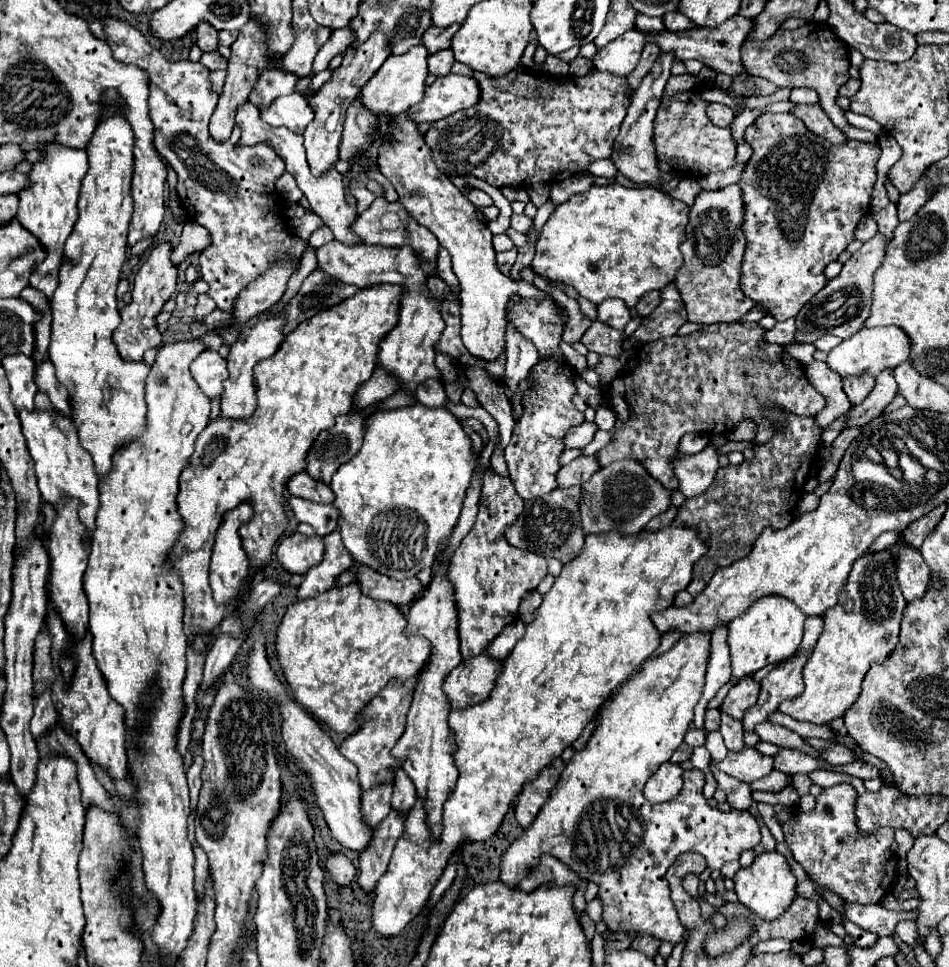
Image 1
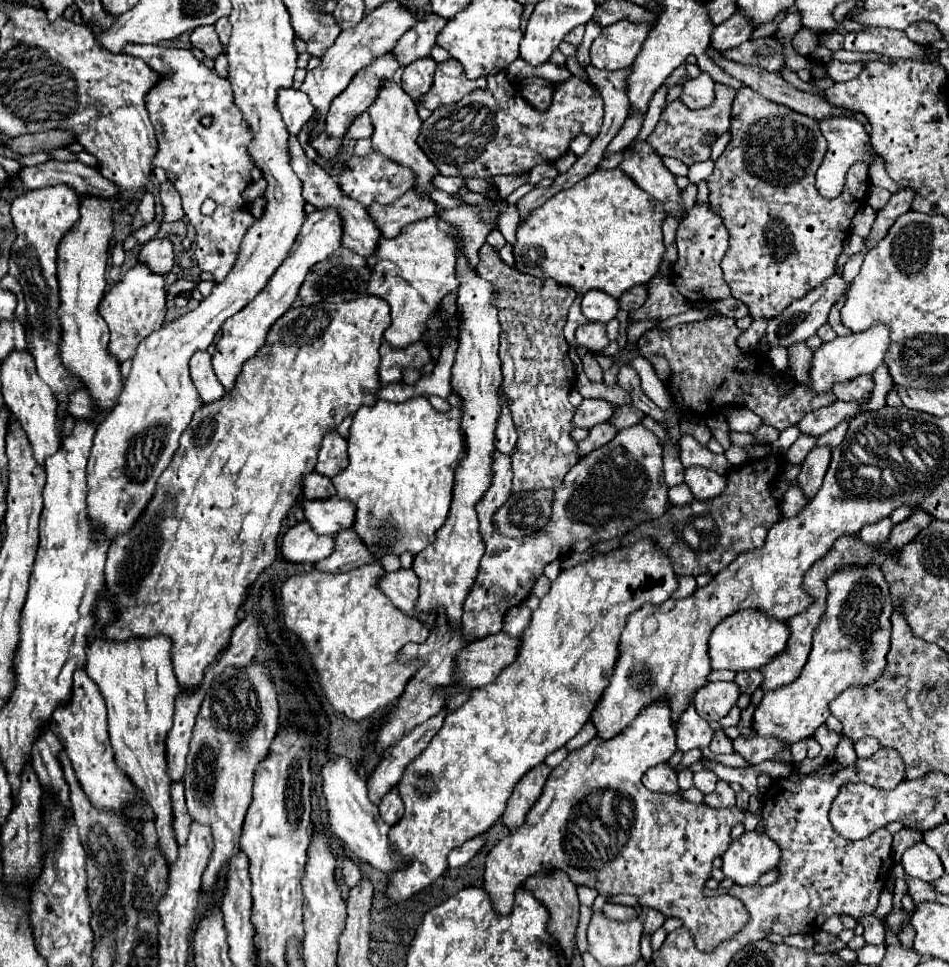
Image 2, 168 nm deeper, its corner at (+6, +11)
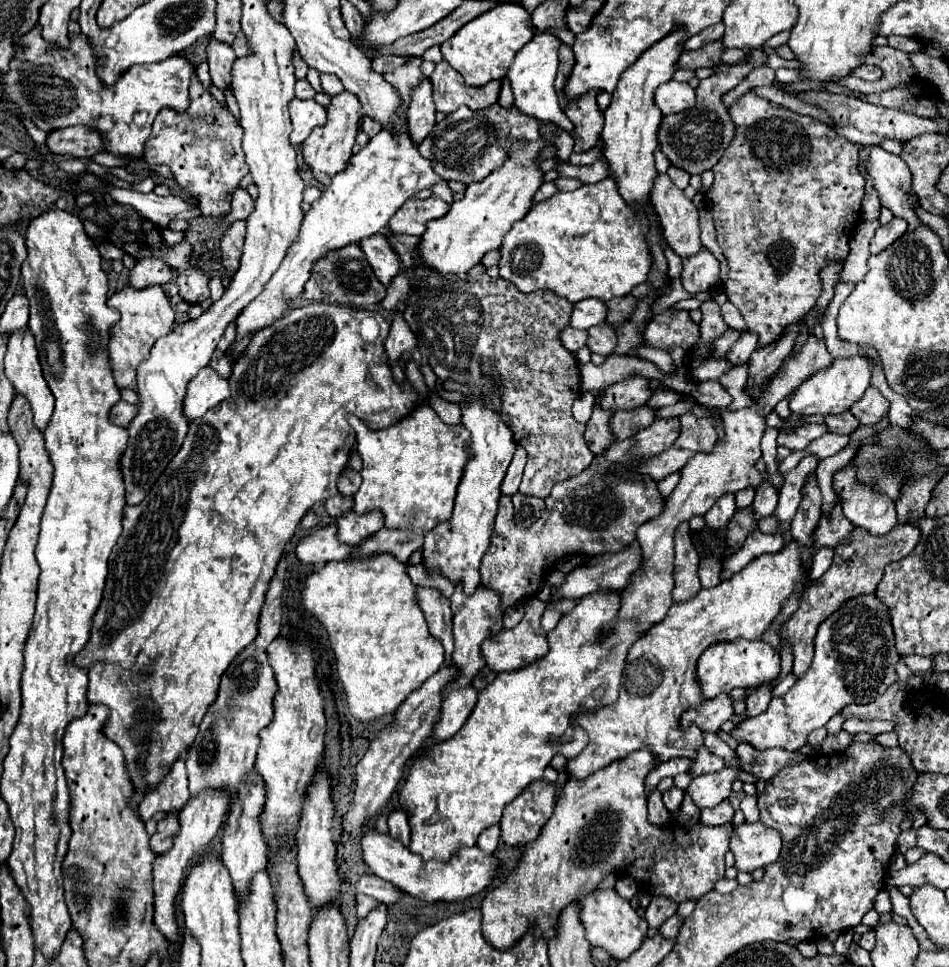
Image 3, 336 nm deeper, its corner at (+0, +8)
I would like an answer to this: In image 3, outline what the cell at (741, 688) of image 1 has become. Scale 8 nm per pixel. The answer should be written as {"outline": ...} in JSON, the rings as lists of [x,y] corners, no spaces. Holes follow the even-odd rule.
{"outline":[[[729,694],[715,696],[713,700],[703,700],[697,708],[689,708],[681,716],[681,724],[689,726],[695,722],[701,730],[719,732],[721,724],[733,716],[733,700]]]}

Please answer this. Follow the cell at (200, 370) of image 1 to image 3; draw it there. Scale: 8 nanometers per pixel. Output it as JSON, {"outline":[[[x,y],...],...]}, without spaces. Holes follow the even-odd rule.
{"outline":[[[205,366],[187,386],[185,416],[191,420],[201,418],[209,408],[221,404],[229,396],[229,380],[217,374],[211,366]]]}

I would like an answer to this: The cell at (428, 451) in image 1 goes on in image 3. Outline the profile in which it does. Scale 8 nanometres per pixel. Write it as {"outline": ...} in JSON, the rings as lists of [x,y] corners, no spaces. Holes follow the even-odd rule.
{"outline":[[[429,404],[415,406],[415,410],[411,410],[407,416],[381,430],[371,430],[369,424],[365,424],[355,414],[349,416],[349,422],[357,434],[357,452],[363,458],[363,484],[353,494],[353,512],[365,514],[367,510],[379,510],[385,516],[387,528],[417,532],[417,536],[425,536],[437,524],[441,524],[441,520],[449,520],[453,512],[453,496],[467,460],[465,442],[469,440],[469,430],[465,426],[451,426],[441,422]]]}

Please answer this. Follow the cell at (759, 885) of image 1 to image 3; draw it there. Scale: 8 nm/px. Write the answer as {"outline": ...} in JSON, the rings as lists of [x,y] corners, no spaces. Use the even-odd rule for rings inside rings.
{"outline":[[[745,822],[735,828],[729,848],[735,854],[735,868],[753,874],[753,870],[765,868],[779,858],[781,836],[761,822]]]}

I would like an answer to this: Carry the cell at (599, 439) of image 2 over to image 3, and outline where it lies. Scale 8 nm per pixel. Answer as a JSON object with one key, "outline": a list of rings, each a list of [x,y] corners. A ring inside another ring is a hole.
{"outline":[[[639,406],[635,410],[615,412],[613,418],[609,420],[609,428],[613,432],[615,442],[617,440],[621,442],[621,440],[635,436],[643,428],[647,428],[653,422],[653,418],[655,418],[655,410],[651,410],[649,406]]]}

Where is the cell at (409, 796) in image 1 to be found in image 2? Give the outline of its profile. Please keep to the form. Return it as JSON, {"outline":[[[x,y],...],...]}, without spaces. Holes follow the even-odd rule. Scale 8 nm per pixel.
{"outline":[[[393,789],[393,793],[389,793],[389,795],[381,801],[379,813],[381,813],[383,821],[389,823],[389,825],[395,825],[395,823],[403,817],[403,801],[399,801],[397,789]]]}

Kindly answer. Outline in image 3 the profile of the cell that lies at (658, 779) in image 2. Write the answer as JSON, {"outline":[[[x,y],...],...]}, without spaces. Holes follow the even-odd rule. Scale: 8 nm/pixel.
{"outline":[[[673,786],[671,790],[667,790],[663,794],[663,802],[665,802],[667,810],[677,810],[681,806],[681,802],[683,802],[683,790],[679,790],[679,788]]]}

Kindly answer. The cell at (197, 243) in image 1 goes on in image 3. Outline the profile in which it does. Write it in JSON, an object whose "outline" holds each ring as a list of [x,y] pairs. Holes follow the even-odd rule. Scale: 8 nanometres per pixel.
{"outline":[[[149,256],[133,266],[129,284],[135,288],[147,288],[151,284],[165,284],[169,280],[173,280],[173,272],[169,264],[165,264],[161,258]]]}

